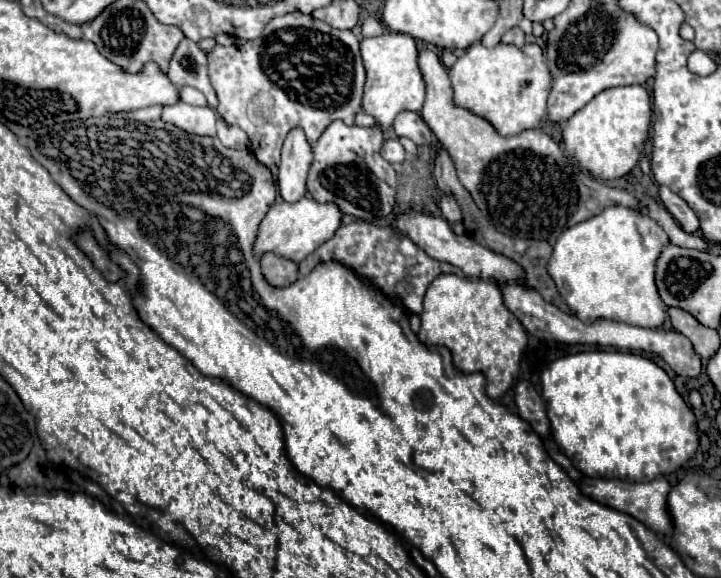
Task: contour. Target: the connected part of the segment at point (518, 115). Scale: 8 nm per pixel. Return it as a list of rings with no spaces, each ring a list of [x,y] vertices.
[[[480,42],[472,44],[450,68],[450,80],[452,80],[456,104],[476,112],[478,116],[484,116],[488,122],[494,124],[494,128],[502,136],[514,136],[516,132],[540,126],[546,114],[546,98],[552,84],[552,78],[546,66],[546,56],[538,44],[524,44],[518,48],[514,44],[504,44],[504,42],[500,42],[494,48],[486,48]]]

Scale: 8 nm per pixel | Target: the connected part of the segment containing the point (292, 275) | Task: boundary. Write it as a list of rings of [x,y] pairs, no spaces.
[[[264,254],[260,258],[260,268],[266,282],[276,288],[286,288],[298,278],[298,266],[276,254]]]

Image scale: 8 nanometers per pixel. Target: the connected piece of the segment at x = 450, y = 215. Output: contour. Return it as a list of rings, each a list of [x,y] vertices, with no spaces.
[[[444,194],[440,198],[440,210],[444,214],[444,218],[448,222],[460,222],[462,220],[462,212],[460,212],[460,206],[456,202],[456,198],[452,194]]]

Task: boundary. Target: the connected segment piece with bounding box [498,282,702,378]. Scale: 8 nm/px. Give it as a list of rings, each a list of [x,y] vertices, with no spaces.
[[[506,282],[498,284],[504,306],[522,322],[522,326],[536,338],[544,340],[558,340],[564,344],[598,344],[598,346],[614,346],[614,348],[628,348],[628,350],[642,350],[642,352],[654,352],[662,356],[668,366],[680,374],[694,378],[702,370],[700,356],[694,352],[690,340],[682,336],[680,332],[662,332],[662,330],[650,330],[650,328],[638,328],[630,324],[620,324],[620,322],[610,322],[610,320],[596,320],[594,324],[584,324],[576,316],[570,316],[562,310],[558,310],[554,304],[546,302],[536,290],[522,286],[518,282]]]

